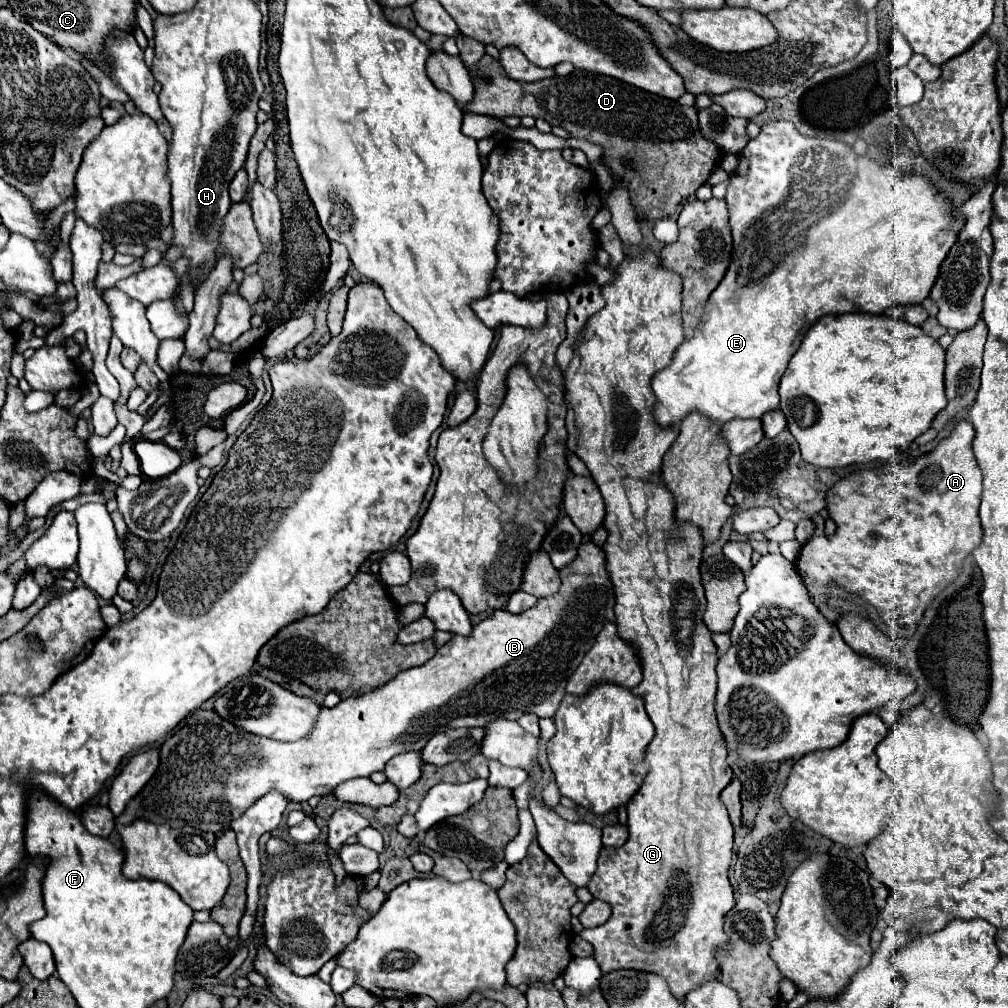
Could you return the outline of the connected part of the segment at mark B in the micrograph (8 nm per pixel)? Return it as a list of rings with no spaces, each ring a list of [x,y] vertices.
[[[587,542],[579,548],[577,552],[577,558],[559,570],[561,572],[561,588],[557,594],[553,596],[545,596],[545,598],[539,598],[537,604],[529,610],[525,610],[523,614],[511,614],[507,610],[495,610],[493,616],[481,620],[475,628],[473,628],[473,634],[469,638],[463,638],[463,636],[453,636],[447,644],[443,644],[439,650],[437,650],[437,656],[433,656],[431,660],[427,660],[423,666],[417,666],[417,668],[411,668],[411,670],[405,670],[401,674],[397,674],[391,682],[387,682],[385,686],[381,688],[375,688],[373,692],[367,692],[365,696],[361,698],[347,698],[347,700],[341,700],[335,708],[323,708],[321,714],[319,714],[319,720],[315,724],[315,730],[303,738],[303,740],[297,740],[297,742],[275,742],[271,738],[263,738],[263,736],[255,736],[251,732],[245,732],[243,728],[237,728],[233,724],[229,724],[227,720],[223,720],[217,712],[213,710],[195,710],[191,712],[183,724],[161,744],[161,764],[159,764],[159,770],[155,772],[155,776],[151,778],[151,782],[135,796],[129,800],[125,812],[117,818],[117,822],[121,824],[131,824],[133,818],[145,818],[145,820],[151,820],[151,822],[157,822],[157,824],[169,824],[169,826],[181,826],[183,822],[187,824],[195,824],[207,832],[213,832],[213,834],[219,834],[219,832],[225,832],[229,826],[231,826],[231,820],[239,818],[253,802],[257,802],[263,794],[271,792],[271,790],[279,790],[283,792],[291,802],[307,802],[311,796],[317,796],[317,794],[331,794],[333,788],[345,780],[351,780],[351,778],[359,778],[359,776],[371,776],[373,772],[377,770],[383,770],[383,766],[397,754],[403,754],[403,752],[409,752],[409,750],[415,750],[419,752],[427,740],[435,734],[435,732],[441,732],[443,728],[473,728],[473,726],[485,726],[489,724],[491,720],[497,720],[497,718],[507,718],[507,720],[517,720],[523,712],[535,712],[539,718],[553,718],[553,714],[557,712],[563,696],[565,696],[565,684],[567,684],[567,678],[571,676],[571,672],[579,666],[579,662],[583,660],[583,656],[589,652],[589,648],[593,646],[595,642],[595,636],[597,632],[603,628],[603,624],[607,622],[615,622],[615,614],[613,614],[613,604],[615,604],[615,596],[613,596],[613,584],[609,580],[609,574],[605,570],[605,552],[601,548],[597,548],[593,542]]]

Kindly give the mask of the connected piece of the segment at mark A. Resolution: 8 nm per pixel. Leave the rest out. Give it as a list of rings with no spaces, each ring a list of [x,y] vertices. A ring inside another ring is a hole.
[[[961,420],[955,424],[953,432],[943,438],[929,454],[921,456],[914,460],[904,460],[899,463],[886,463],[885,466],[879,466],[879,468],[865,468],[865,470],[857,470],[857,472],[851,472],[849,476],[841,478],[839,482],[835,482],[827,494],[825,494],[825,508],[829,512],[829,518],[837,524],[837,532],[833,536],[827,536],[827,538],[811,538],[799,552],[799,558],[795,562],[795,568],[799,570],[799,574],[803,576],[803,582],[807,586],[817,586],[817,588],[823,588],[831,582],[843,586],[845,590],[853,592],[853,594],[859,594],[861,598],[865,598],[869,604],[873,604],[881,618],[885,620],[885,624],[889,626],[889,630],[895,634],[895,636],[913,636],[915,630],[917,630],[917,624],[919,620],[923,618],[923,612],[925,608],[935,600],[935,596],[945,588],[949,586],[961,572],[961,564],[963,564],[963,558],[969,556],[973,552],[973,548],[979,546],[981,542],[981,522],[979,522],[979,500],[981,500],[981,480],[983,480],[983,474],[981,474],[981,468],[973,456],[973,448],[971,448],[971,442],[973,442],[973,436],[975,436],[975,430],[973,426],[967,422],[967,420]]]

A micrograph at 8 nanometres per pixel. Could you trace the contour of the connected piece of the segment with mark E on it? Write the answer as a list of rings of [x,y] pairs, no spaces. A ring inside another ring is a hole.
[[[773,120],[761,126],[761,132],[757,138],[753,138],[747,148],[739,154],[739,166],[731,174],[731,184],[727,188],[727,210],[729,210],[729,224],[731,224],[731,234],[733,234],[733,250],[731,250],[731,264],[721,280],[721,284],[713,290],[713,294],[707,300],[703,318],[699,322],[699,328],[695,330],[695,336],[691,340],[685,340],[671,362],[669,368],[661,370],[653,378],[653,390],[657,394],[657,406],[655,406],[655,418],[661,426],[679,426],[681,420],[691,414],[693,410],[699,410],[701,414],[725,424],[733,418],[761,418],[765,412],[777,410],[779,408],[779,380],[793,356],[793,352],[801,346],[801,340],[805,332],[821,318],[827,314],[845,314],[845,312],[869,312],[869,314],[883,314],[887,308],[893,304],[921,304],[929,292],[931,300],[939,306],[939,322],[949,328],[949,330],[967,330],[971,328],[983,306],[983,296],[989,286],[989,258],[981,250],[981,232],[991,224],[993,216],[993,200],[991,194],[995,190],[995,182],[985,184],[981,190],[977,190],[963,206],[959,206],[959,216],[955,216],[953,204],[943,192],[925,176],[925,174],[915,174],[915,172],[903,172],[901,168],[893,164],[879,164],[871,160],[869,156],[857,156],[849,144],[843,144],[841,140],[819,140],[813,136],[803,136],[797,132],[795,124],[785,122],[785,120]],[[851,186],[845,192],[845,198],[841,196],[841,188]]]

